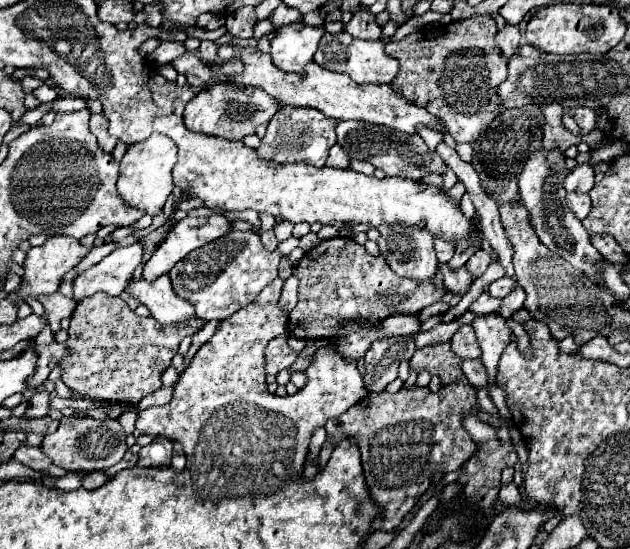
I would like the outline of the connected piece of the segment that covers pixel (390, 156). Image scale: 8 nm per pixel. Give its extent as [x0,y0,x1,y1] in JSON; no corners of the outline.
[337,122,447,182]

